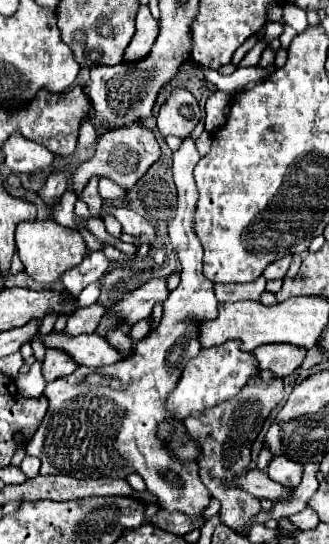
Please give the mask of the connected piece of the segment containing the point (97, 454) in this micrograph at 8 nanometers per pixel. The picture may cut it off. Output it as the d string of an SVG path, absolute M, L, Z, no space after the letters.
M186 136L172 156L178 208L176 218L168 226L170 242L182 264L182 280L164 302L162 328L140 340L130 360L100 368L78 366L70 376L50 382L44 392L48 412L26 446L30 456L40 458L42 476L126 478L130 472L136 472L144 478L148 490L162 500L162 508L170 512L178 510L194 518L202 518L202 510L210 504L210 492L206 492L206 486L200 482L198 464L194 460L182 462L168 454L164 438L158 436L158 426L162 422L174 422L172 412L166 410L166 398L174 390L174 384L178 384L188 360L200 352L198 336L194 336L194 328L182 324L182 316L202 316L208 320L218 316L218 300L212 282L202 274L202 246L192 228L194 200L198 196L192 172L198 160L196 144L192 136Z

